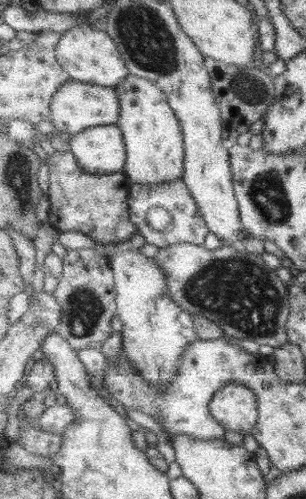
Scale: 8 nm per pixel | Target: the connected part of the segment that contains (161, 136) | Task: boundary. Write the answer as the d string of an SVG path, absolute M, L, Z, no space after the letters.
M130 74L115 87L120 101L120 120L117 126L123 132L127 145L127 166L124 173L130 184L166 184L183 179L185 171L185 145L183 128L173 111L167 95L149 79Z

